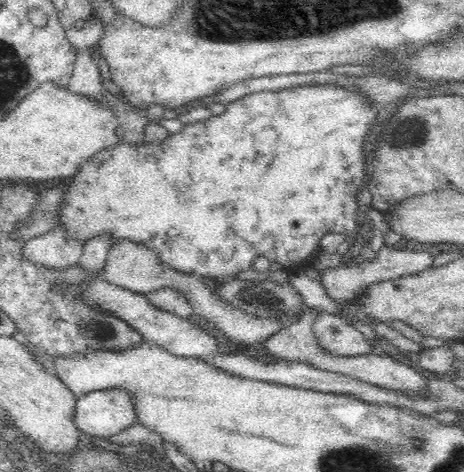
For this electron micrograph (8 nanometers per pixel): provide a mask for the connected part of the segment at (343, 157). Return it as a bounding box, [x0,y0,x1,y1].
[58,84,376,281]

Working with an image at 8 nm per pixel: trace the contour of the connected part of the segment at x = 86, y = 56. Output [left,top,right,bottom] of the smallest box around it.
[67,49,105,103]

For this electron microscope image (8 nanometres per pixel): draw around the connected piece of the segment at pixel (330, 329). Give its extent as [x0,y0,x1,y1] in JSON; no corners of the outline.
[313,313,372,356]

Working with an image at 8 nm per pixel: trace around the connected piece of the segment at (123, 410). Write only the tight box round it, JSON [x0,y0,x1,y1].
[74,389,136,438]

